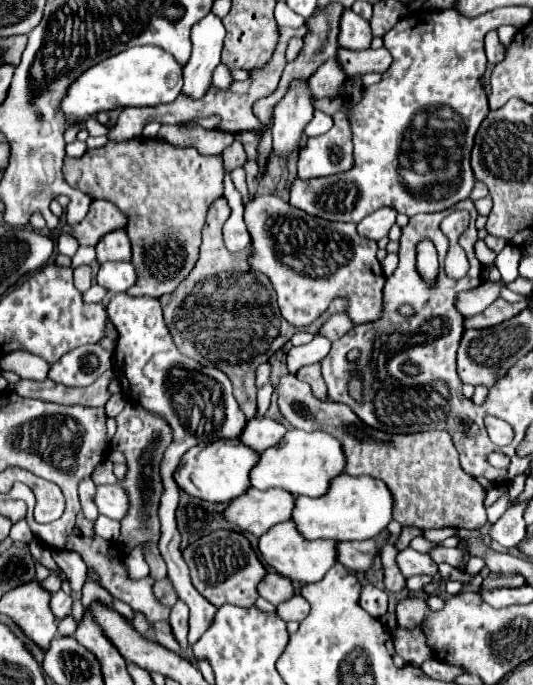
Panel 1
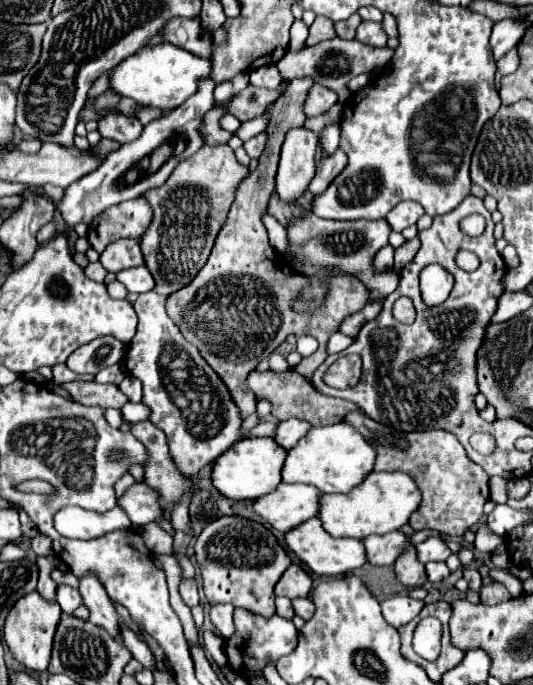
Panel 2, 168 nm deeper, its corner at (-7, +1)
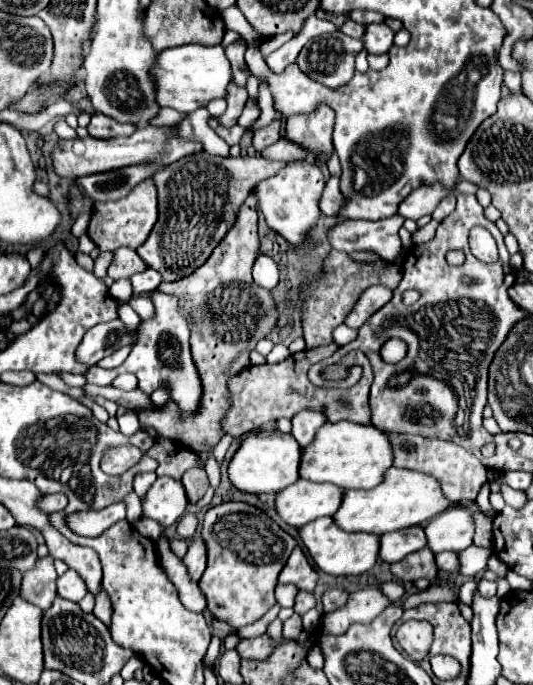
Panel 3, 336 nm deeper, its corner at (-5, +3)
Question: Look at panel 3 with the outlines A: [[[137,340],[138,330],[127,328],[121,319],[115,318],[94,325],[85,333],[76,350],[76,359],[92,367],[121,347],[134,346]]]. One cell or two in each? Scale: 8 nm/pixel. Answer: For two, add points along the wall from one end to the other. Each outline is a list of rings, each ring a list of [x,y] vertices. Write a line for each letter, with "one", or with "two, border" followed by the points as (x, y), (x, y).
A: one

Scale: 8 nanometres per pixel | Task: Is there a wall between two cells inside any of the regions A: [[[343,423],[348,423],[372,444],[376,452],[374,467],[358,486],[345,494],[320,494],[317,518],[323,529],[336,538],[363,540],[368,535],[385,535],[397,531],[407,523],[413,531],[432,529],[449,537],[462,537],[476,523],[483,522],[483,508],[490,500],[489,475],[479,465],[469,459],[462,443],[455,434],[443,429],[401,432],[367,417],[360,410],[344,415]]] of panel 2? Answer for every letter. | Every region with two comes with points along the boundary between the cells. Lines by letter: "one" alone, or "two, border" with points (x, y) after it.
A: two, border (372, 471), (401, 470), (412, 478), (421, 498), (408, 522)

